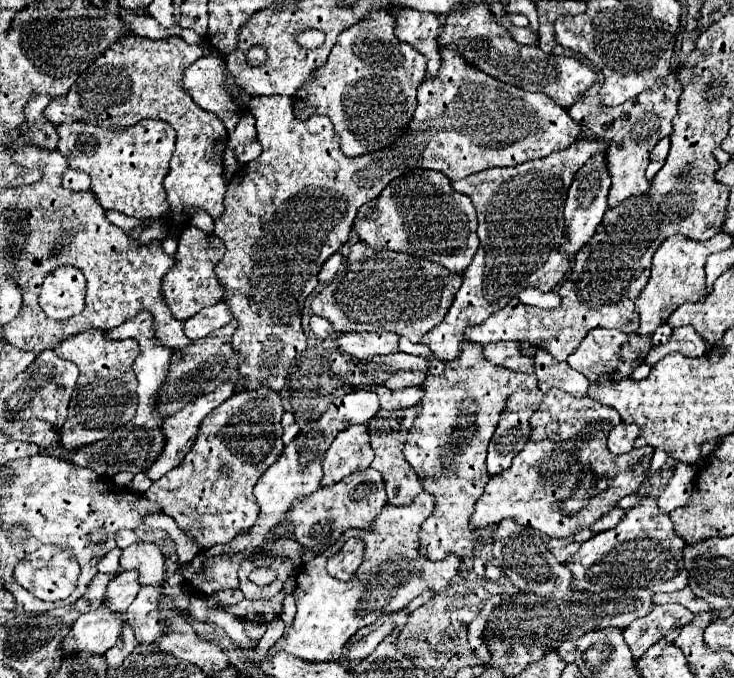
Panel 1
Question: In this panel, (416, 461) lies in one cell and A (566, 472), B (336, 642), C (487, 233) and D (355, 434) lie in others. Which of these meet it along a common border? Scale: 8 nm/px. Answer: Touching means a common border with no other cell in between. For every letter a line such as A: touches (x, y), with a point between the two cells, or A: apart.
A: touches (476, 502)
B: touches (420, 530)
C: touches (459, 352)
D: apart

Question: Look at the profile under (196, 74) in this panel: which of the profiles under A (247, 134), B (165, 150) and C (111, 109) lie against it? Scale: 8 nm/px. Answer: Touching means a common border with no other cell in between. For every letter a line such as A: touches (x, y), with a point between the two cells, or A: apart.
A: touches (238, 121)
B: apart
C: touches (195, 101)

